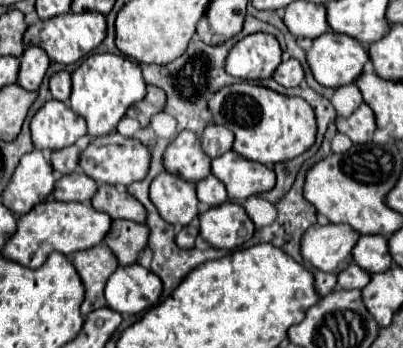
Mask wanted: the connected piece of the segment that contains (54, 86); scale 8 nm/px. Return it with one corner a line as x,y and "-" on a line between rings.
60,71
50,79
50,93
58,101
68,101
70,97
70,73

